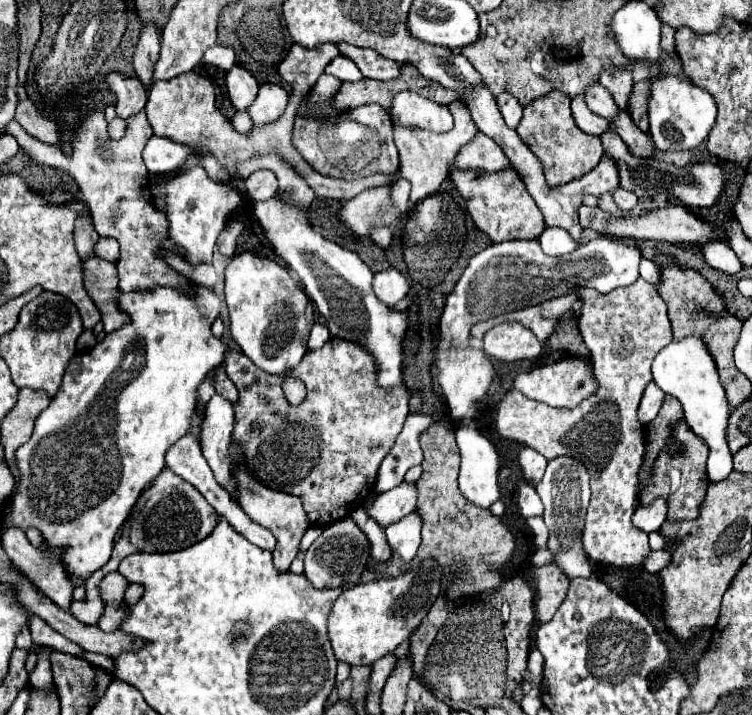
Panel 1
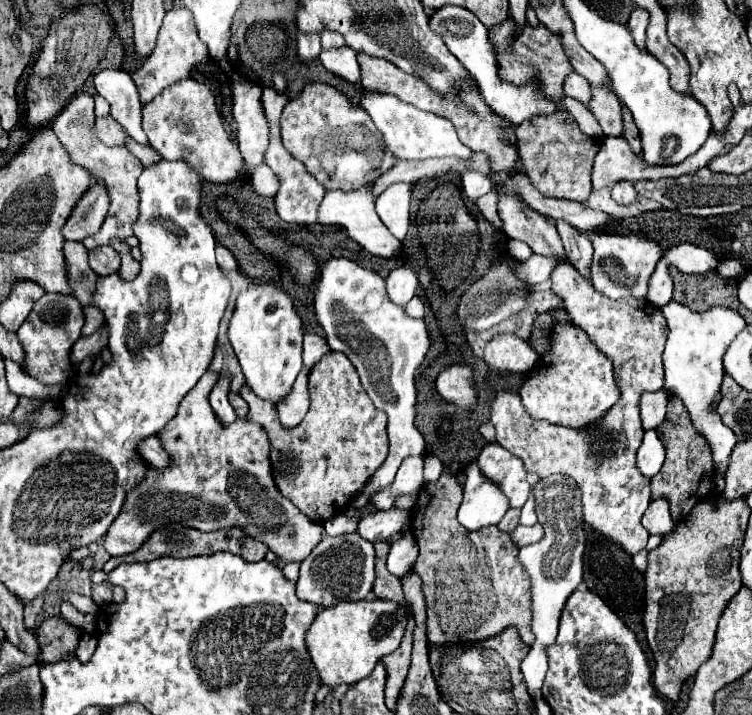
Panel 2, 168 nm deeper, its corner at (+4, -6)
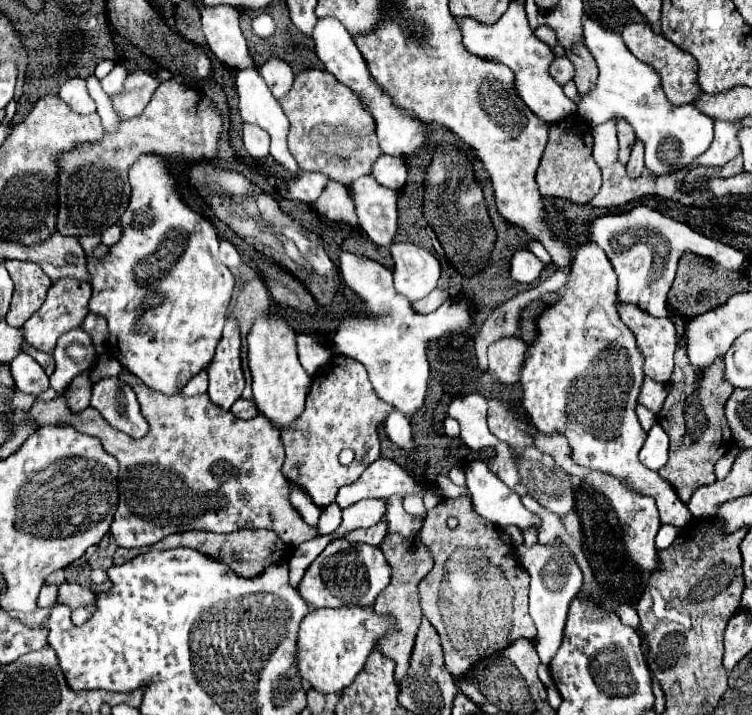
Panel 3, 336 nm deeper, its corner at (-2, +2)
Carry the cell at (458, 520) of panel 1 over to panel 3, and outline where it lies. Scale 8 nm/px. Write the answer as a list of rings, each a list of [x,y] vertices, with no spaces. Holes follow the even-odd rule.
[[[467,496],[443,500],[429,510],[421,542],[435,558],[433,570],[419,584],[421,608],[441,636],[445,666],[453,676],[465,678],[481,658],[489,658],[519,638],[535,638],[535,624],[527,612],[529,574],[517,566],[515,548],[501,542],[497,526],[483,520]],[[449,516],[459,520],[455,530],[447,526]]]

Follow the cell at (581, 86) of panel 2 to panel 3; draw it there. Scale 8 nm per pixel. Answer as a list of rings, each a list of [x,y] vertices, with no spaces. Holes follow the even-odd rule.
[[[557,56],[549,66],[549,74],[555,78],[557,84],[563,86],[573,78],[573,66],[569,64],[569,60],[565,60],[565,56]]]

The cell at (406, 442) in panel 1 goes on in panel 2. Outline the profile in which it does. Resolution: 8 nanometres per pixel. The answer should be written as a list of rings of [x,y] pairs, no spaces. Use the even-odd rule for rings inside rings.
[[[432,455],[424,456],[424,484],[427,484],[427,482],[435,482],[435,480],[439,478],[441,470],[443,470],[443,464],[441,464],[441,460]]]

